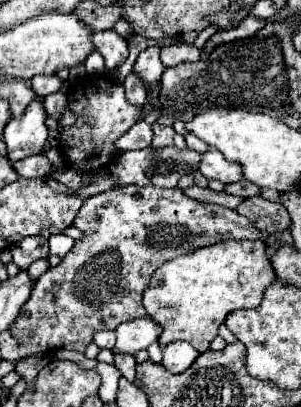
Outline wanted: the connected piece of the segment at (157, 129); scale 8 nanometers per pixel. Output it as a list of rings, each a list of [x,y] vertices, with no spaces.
[[[152,124],[152,130],[154,130],[154,138],[152,138],[150,148],[160,150],[160,148],[166,148],[166,146],[172,146],[172,138],[174,138],[174,134],[176,134],[172,126]]]

